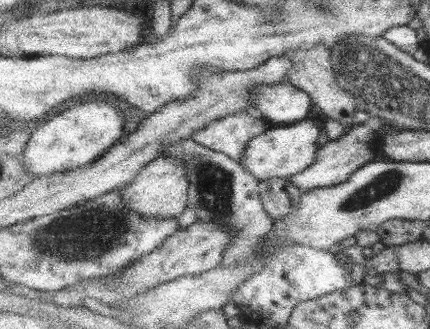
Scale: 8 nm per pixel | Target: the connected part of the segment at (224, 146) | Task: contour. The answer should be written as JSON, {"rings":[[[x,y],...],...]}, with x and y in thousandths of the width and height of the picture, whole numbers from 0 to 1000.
{"rings":[[[579,343],[542,347],[484,377],[447,422],[560,495],[577,438],[623,398],[621,377],[630,374]]]}

